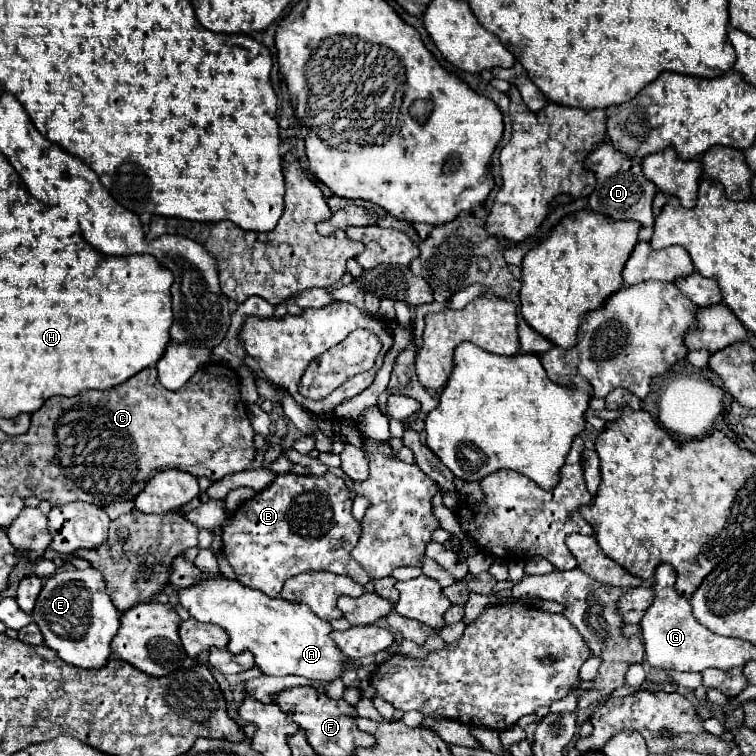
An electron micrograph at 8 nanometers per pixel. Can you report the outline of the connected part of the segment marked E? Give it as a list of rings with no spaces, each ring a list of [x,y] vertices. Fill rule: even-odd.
[[[68,569],[52,575],[34,605],[34,623],[44,635],[44,643],[58,651],[60,659],[80,669],[100,669],[110,657],[110,641],[120,627],[120,611],[112,605],[102,575],[96,569]]]

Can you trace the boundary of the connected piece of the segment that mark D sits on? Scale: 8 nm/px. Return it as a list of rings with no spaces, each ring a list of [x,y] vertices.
[[[604,141],[596,145],[596,149],[588,155],[586,167],[596,173],[598,185],[594,193],[590,195],[590,209],[604,213],[612,219],[634,219],[640,225],[654,225],[654,213],[652,213],[652,199],[656,193],[656,185],[648,181],[642,173],[642,165],[628,157],[626,153],[620,153],[616,145],[612,147],[610,141]]]

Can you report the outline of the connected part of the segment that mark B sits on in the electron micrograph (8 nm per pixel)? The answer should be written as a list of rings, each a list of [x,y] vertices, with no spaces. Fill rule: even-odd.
[[[330,471],[320,477],[284,473],[284,475],[278,475],[270,487],[266,487],[264,491],[258,491],[252,499],[244,501],[234,511],[230,525],[226,525],[222,533],[222,543],[224,543],[222,551],[228,563],[234,567],[238,581],[266,593],[268,597],[278,597],[286,579],[306,571],[332,571],[338,575],[346,575],[360,585],[366,585],[370,581],[366,571],[350,555],[360,539],[360,533],[362,533],[362,527],[352,517],[350,489],[346,487],[342,477]]]

